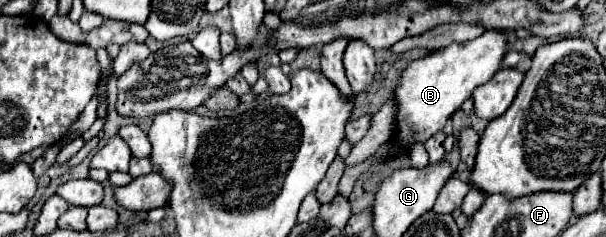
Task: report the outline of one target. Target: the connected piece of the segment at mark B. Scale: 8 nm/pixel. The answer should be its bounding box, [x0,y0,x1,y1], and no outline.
[393,31,507,155]

